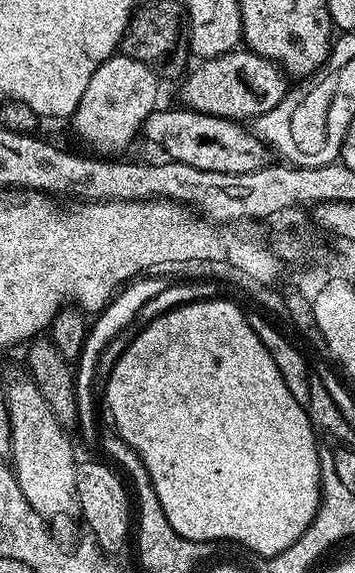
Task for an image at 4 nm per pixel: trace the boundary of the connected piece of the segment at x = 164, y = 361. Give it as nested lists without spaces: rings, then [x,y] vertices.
[[[225,298],[205,299],[198,303],[175,307],[143,328],[116,361],[111,373],[106,376],[107,407],[111,410],[112,421],[115,422],[114,430],[144,462],[145,469],[152,478],[161,509],[164,510],[172,529],[181,537],[195,539],[197,542],[228,539],[231,543],[240,543],[241,546],[256,551],[256,556],[270,557],[289,549],[289,545],[293,545],[293,541],[297,541],[297,537],[301,537],[301,533],[309,529],[309,525],[315,520],[315,514],[319,512],[321,488],[317,432],[308,408],[298,404],[289,393],[289,389],[285,387],[285,381],[282,380],[281,373],[273,363],[269,351],[261,343],[257,333],[250,328],[245,311]]]

